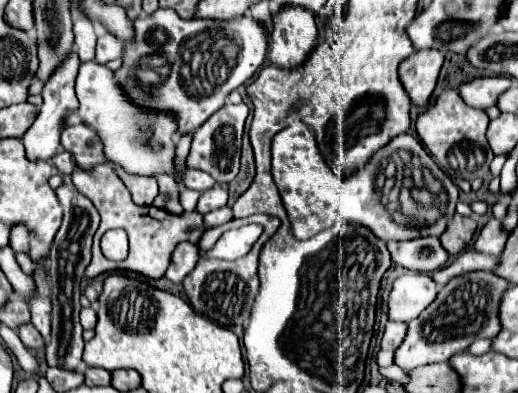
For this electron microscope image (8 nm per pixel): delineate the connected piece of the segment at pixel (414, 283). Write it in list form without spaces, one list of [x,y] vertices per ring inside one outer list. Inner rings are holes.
[[[404,273],[394,281],[390,293],[390,321],[416,319],[438,295],[438,285],[430,273]]]

